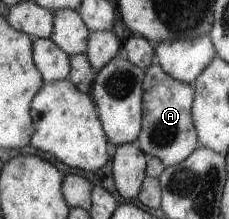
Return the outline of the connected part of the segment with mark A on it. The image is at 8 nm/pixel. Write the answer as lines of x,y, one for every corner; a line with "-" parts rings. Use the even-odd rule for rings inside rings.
154,63
147,67
148,85
143,85
143,115
142,115
142,131
139,133
138,139
133,141
135,146
139,146
141,150
148,156
160,158
165,167
179,164
187,159
192,152
198,148
199,140
197,129
193,121
191,109
195,99
195,89
192,84
184,83
173,78
163,66

